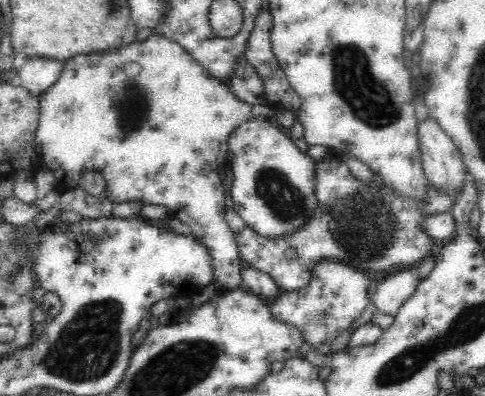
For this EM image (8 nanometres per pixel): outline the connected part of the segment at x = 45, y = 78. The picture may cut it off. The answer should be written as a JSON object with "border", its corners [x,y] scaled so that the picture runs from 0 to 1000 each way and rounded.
{"border":[[[54,146],[41,172],[39,192],[43,217],[54,230],[68,235],[70,242],[87,242],[87,235],[124,192],[128,159],[115,152],[95,152],[95,146]]]}

